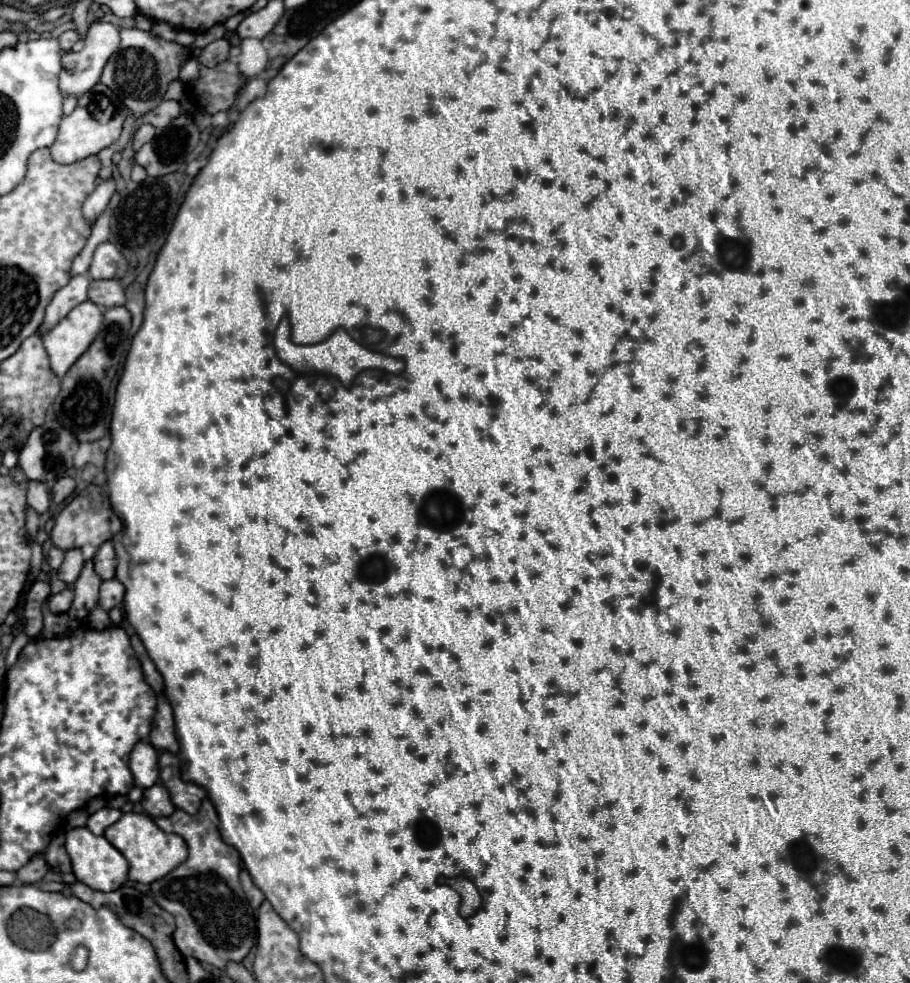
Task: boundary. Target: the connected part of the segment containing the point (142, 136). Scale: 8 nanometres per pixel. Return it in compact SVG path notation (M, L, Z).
M144 123L138 131L136 131L136 135L134 135L134 151L138 151L144 143L148 143L148 141L152 141L156 137L156 129L152 127L152 125L148 125L148 123Z

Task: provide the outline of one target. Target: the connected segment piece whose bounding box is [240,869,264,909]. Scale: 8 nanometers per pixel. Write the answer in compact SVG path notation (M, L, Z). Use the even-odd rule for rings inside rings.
M246 869L240 873L240 883L242 883L242 889L244 889L246 899L250 901L250 905L252 905L254 909L258 909L258 907L262 905L262 901L264 901L264 893L252 883L252 879L250 879L250 875L248 875Z

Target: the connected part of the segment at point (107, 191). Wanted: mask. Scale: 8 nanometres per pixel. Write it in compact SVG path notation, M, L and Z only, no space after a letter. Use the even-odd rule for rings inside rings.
M114 179L110 181L102 181L94 191L92 195L88 195L88 199L84 201L84 207L82 207L82 213L84 213L84 219L86 223L92 227L96 223L96 219L104 213L104 209L108 207L108 201L114 193L116 185L114 185Z

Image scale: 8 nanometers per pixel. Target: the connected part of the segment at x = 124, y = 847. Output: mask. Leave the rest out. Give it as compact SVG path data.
M124 813L120 817L120 821L116 821L112 827L108 827L104 837L126 857L126 861L130 865L128 877L138 883L152 883L156 879L162 879L170 871L180 867L184 863L184 859L188 857L184 841L178 835L164 833L154 823L154 819L148 817L146 813Z

